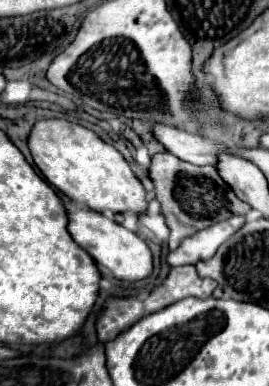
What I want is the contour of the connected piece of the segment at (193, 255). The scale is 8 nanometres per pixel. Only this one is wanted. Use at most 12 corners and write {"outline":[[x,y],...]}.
{"outline":[[230,216],[184,238],[168,266],[196,264],[216,254],[246,216]]}

